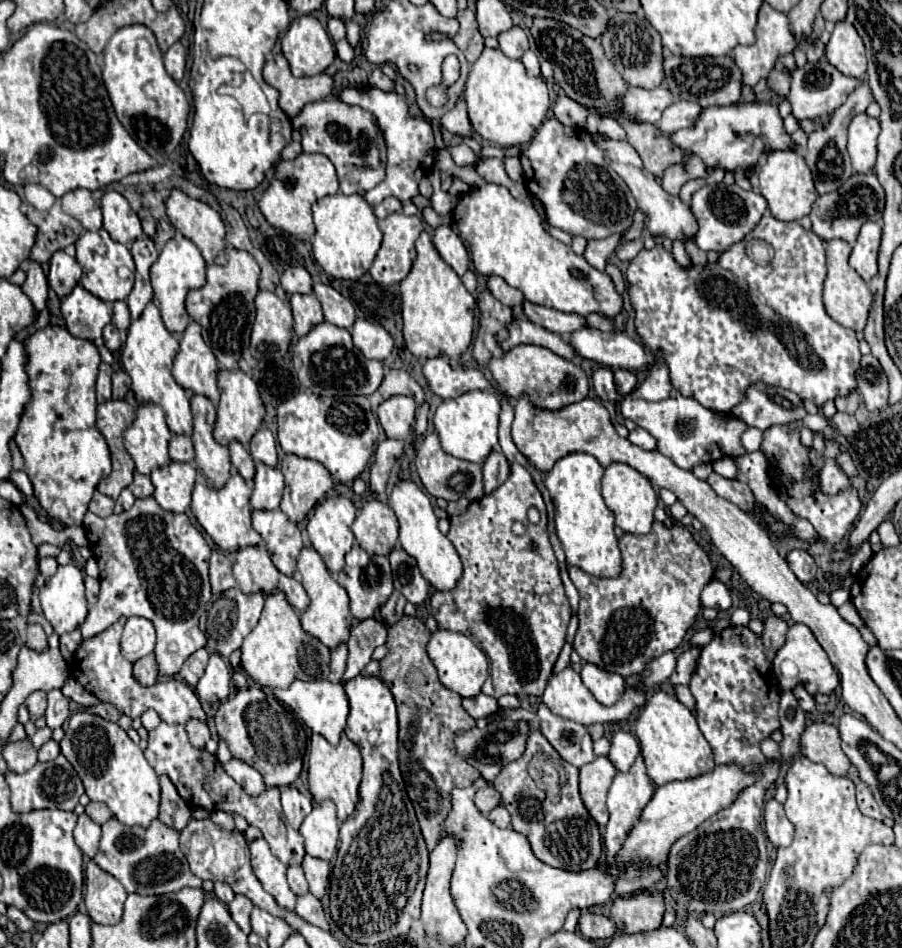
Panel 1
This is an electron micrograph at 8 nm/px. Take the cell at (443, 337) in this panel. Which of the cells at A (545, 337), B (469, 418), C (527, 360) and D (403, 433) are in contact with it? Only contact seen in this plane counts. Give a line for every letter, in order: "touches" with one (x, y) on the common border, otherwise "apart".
A: apart
B: apart
C: apart
D: apart

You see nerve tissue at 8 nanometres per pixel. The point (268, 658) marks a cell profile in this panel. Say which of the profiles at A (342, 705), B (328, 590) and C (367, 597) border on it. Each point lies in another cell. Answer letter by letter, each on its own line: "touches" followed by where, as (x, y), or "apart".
A: touches (298, 679)
B: touches (311, 634)
C: apart

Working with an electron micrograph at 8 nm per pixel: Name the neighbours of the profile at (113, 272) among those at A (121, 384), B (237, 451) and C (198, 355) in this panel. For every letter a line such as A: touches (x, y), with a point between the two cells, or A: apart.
A: apart
B: apart
C: apart

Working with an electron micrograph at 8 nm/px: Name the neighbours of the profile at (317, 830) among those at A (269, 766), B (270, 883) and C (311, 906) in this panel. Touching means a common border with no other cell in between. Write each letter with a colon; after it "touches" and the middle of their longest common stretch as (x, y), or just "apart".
A: apart
B: apart
C: apart

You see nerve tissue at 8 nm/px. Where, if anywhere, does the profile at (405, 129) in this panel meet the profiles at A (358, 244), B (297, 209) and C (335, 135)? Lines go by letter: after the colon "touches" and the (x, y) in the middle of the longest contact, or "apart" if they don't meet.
A: touches (366, 202)
B: apart
C: touches (381, 137)

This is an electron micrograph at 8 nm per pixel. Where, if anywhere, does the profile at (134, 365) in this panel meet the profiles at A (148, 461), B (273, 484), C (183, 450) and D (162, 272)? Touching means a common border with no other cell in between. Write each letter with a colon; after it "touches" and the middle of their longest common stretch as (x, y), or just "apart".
A: touches (162, 409)
B: apart
C: touches (180, 434)
D: touches (163, 321)

